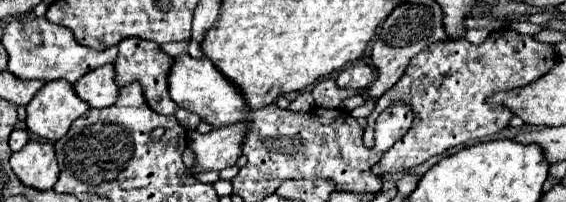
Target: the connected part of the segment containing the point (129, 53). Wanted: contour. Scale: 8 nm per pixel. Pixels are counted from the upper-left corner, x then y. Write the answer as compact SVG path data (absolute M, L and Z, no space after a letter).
M130 37L130 39L124 39L118 43L118 57L116 57L116 83L118 85L128 85L132 81L138 81L142 83L144 87L144 97L148 101L148 105L160 113L160 115L174 115L178 105L170 99L170 93L168 93L168 73L174 65L174 57L166 55L160 45L156 45L154 41L146 41L146 39L140 39L140 37Z

